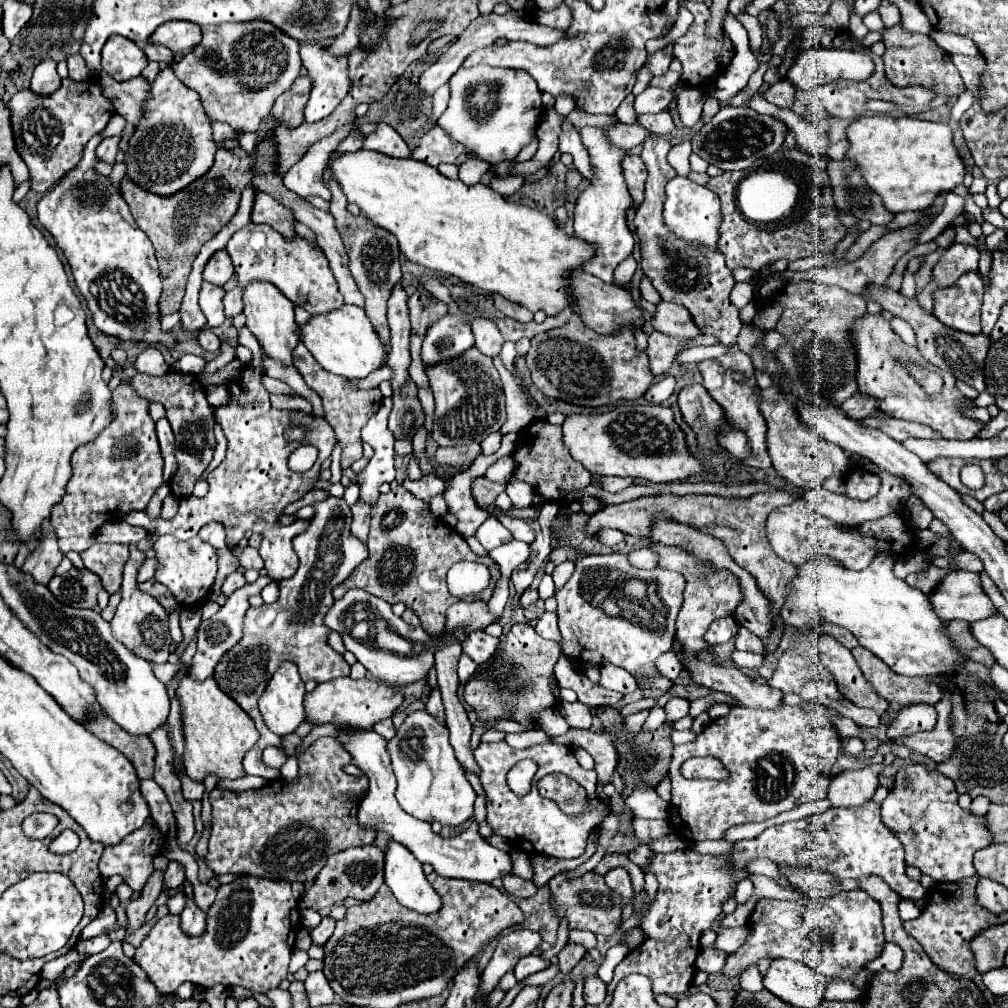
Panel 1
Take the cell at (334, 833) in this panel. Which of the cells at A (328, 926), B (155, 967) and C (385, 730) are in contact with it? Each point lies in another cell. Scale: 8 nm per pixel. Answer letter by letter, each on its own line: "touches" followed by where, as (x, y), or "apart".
A: apart
B: touches (265, 877)
C: apart

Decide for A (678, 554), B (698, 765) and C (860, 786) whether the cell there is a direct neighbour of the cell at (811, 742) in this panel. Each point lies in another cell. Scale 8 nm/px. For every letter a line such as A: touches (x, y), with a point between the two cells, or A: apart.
A: touches (760, 707)
B: touches (709, 779)
C: touches (827, 786)

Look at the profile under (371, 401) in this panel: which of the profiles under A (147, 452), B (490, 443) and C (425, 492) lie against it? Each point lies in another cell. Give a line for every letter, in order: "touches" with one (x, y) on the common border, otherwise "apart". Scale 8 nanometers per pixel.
A: apart
B: apart
C: apart

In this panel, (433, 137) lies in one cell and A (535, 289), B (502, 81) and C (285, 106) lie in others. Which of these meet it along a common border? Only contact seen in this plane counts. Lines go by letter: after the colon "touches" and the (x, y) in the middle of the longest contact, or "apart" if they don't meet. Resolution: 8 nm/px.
A: touches (423, 161)
B: touches (456, 141)
C: apart

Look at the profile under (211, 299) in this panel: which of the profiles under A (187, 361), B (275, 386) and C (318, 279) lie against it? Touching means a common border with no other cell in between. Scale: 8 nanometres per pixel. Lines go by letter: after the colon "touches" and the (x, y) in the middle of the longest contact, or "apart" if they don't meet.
A: apart
B: apart
C: touches (223, 305)

